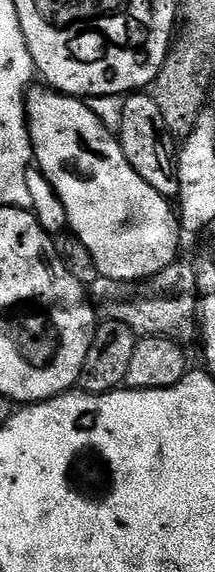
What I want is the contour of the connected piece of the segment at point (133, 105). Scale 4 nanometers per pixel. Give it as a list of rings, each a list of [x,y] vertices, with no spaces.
[[[132,92],[123,98],[121,124],[117,131],[120,148],[125,152],[125,160],[161,197],[168,200],[179,196],[179,167],[177,165],[177,139],[169,132],[157,100],[147,92]]]

